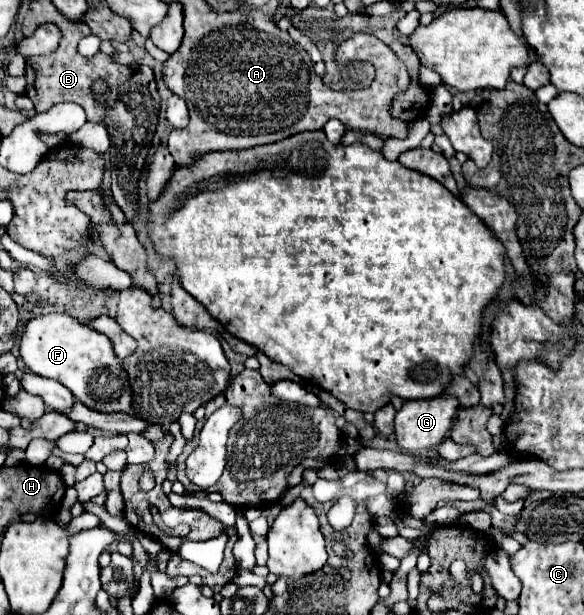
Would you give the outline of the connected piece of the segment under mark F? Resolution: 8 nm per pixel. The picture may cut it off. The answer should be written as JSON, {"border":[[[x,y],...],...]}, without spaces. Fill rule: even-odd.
{"border":[[[44,314],[32,318],[20,338],[20,356],[26,368],[38,376],[58,380],[76,400],[100,412],[130,412],[132,390],[128,376],[104,334],[68,314]]]}

